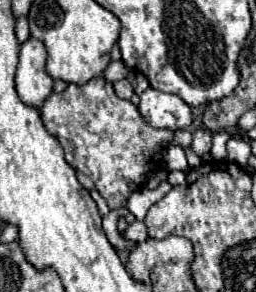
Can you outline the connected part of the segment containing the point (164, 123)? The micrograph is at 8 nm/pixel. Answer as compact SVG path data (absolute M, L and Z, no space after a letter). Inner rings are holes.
M147 88L141 94L139 112L147 124L153 128L183 130L191 126L191 108L175 94L165 94L153 88Z

